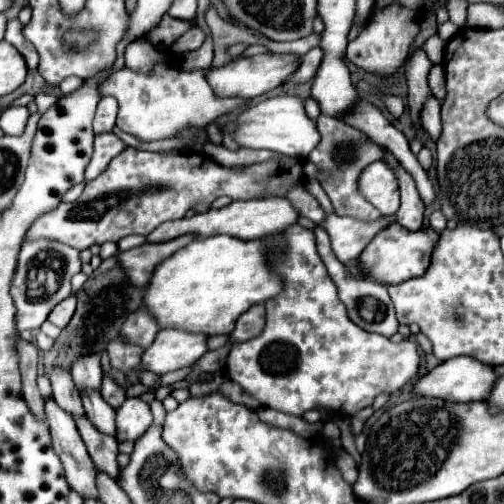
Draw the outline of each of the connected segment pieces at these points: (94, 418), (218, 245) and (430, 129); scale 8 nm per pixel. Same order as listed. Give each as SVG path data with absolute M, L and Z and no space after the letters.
M86 391L82 395L82 403L86 417L98 431L106 435L116 435L116 421L114 421L116 411L100 397L100 391Z
M214 235L194 239L190 245L158 263L144 289L142 305L158 321L160 329L228 335L246 309L278 295L280 289L280 277L268 269L262 239L242 241L230 235Z
M430 95L426 99L426 105L422 105L420 125L434 141L440 137L440 103L434 95Z

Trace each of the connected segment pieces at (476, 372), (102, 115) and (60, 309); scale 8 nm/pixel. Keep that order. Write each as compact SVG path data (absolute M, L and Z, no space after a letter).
M452 357L436 365L430 373L422 375L416 383L412 383L410 391L416 397L438 397L454 403L470 403L470 401L482 401L484 397L488 397L494 381L496 381L496 375L490 365L484 365L472 357Z
M102 97L94 117L94 133L112 131L116 121L116 111L118 111L118 103L114 101L114 97Z
M70 295L70 297L66 297L66 301L60 301L60 303L50 311L48 321L50 321L50 323L54 323L56 327L64 329L64 327L68 325L68 321L70 321L70 317L72 317L74 309L76 309L76 297L74 297L74 295Z

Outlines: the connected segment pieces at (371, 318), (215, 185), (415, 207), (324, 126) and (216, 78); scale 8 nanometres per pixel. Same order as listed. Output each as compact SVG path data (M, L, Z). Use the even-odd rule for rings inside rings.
M316 225L316 227L314 227L314 235L316 235L318 253L320 253L320 257L322 257L324 265L326 265L326 269L328 269L328 273L330 273L332 281L334 281L334 283L336 283L336 287L338 287L338 295L340 295L342 303L346 305L350 319L352 319L358 327L362 327L364 331L382 333L384 337L394 335L394 333L398 331L398 319L396 319L394 305L392 305L392 301L390 301L390 295L388 295L386 287L384 287L384 285L380 285L380 283L374 283L374 281L354 279L354 277L346 271L346 265L344 265L344 263L340 263L340 261L334 257L332 249L330 249L328 233L326 233L320 225Z
M126 147L110 161L106 171L94 181L86 181L78 201L60 203L54 211L42 215L28 229L26 239L54 239L82 251L106 241L116 243L126 235L148 235L164 221L182 219L186 211L196 205L210 209L212 201L222 195L230 199L254 199L262 193L284 193L290 185L302 183L302 165L302 159L284 157L250 165L244 171L232 171L212 161L206 153L190 151L184 155L166 155Z
M386 149L384 151L384 157L382 157L384 163L388 163L398 179L398 187L400 187L400 215L396 213L396 221L400 221L402 227L410 229L410 231L418 231L422 227L422 219L424 219L424 203L416 191L416 185L414 185L414 179L406 173L406 169L400 167L398 159Z
M320 115L316 119L316 129L320 133L320 143L316 145L316 149L308 155L308 159L312 163L316 163L318 167L322 169L330 169L332 171L332 177L326 177L326 181L322 181L322 187L326 191L326 195L330 197L334 209L338 215L348 215L348 217L354 217L354 219L362 219L362 221L374 221L380 217L378 209L374 209L356 189L356 181L358 181L358 175L360 171L378 161L382 157L382 149L374 143L370 143L366 139L364 133L360 133L358 129L342 123L342 121L336 121L332 117L326 117L326 115Z
M268 53L268 55L254 55L254 57L236 57L222 67L210 67L204 71L210 87L214 89L216 97L240 97L252 99L258 95L268 93L270 89L282 85L288 75L292 75L300 65L298 55L284 55L284 53Z

